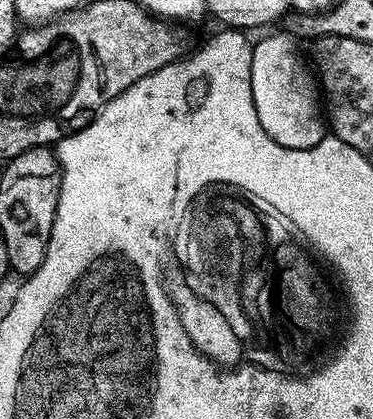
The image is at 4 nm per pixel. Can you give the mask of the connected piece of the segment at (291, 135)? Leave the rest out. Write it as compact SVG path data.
M289 33L270 34L259 42L253 43L252 52L252 100L256 104L256 116L260 116L260 124L276 144L293 150L307 150L327 137L328 122L324 117L324 102L320 97L320 83L315 71L302 59L298 51L299 43Z

